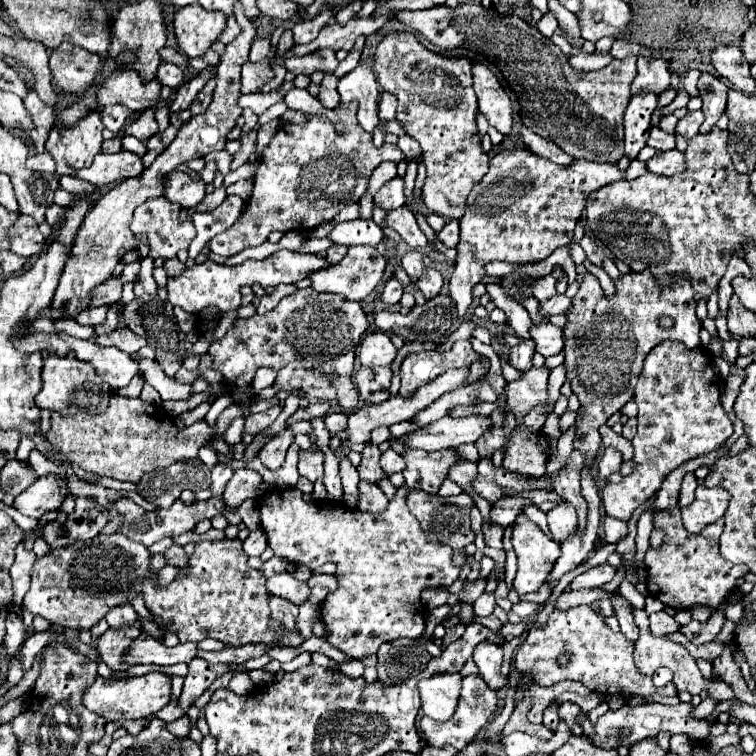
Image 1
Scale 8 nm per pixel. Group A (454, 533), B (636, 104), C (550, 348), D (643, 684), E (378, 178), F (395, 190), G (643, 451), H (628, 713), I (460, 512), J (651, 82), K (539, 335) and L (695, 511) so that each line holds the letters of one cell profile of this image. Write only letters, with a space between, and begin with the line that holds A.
A I
B
C K
D
E
F
G
H
J
L

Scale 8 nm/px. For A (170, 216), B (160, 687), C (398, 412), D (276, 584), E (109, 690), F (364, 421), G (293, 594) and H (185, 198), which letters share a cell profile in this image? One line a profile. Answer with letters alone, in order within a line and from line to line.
A
B E
C F
D G
H

